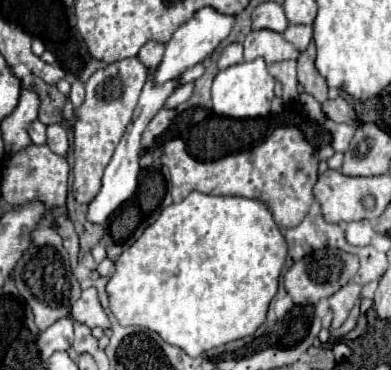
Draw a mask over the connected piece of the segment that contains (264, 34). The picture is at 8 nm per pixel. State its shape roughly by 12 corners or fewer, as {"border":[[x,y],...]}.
{"border":[[271,29],[251,31],[245,61],[297,59],[293,43]]}

